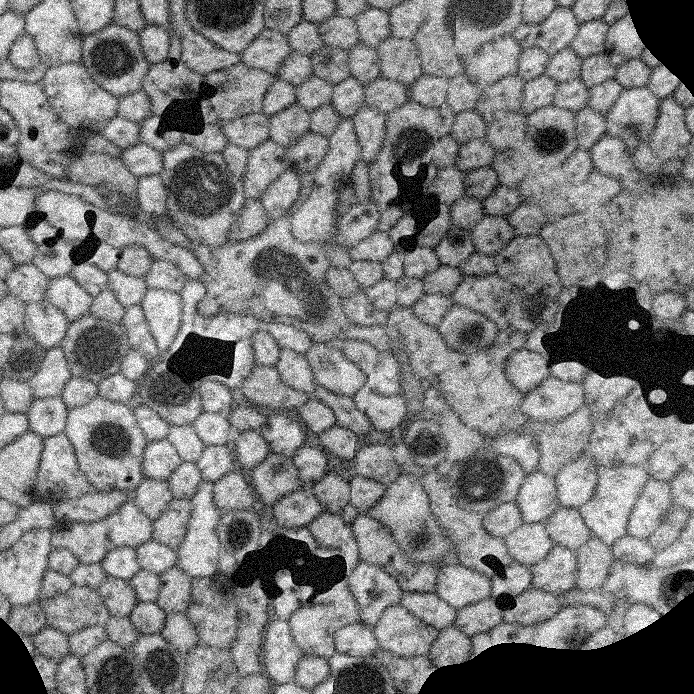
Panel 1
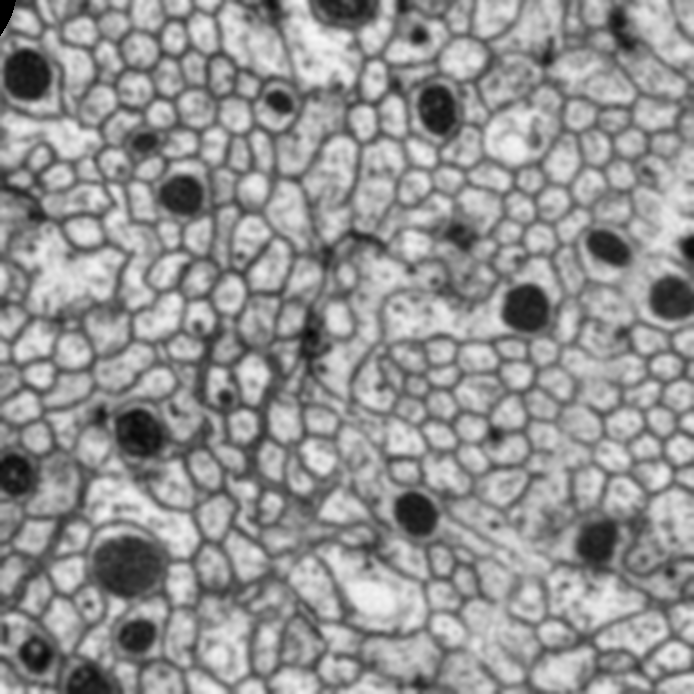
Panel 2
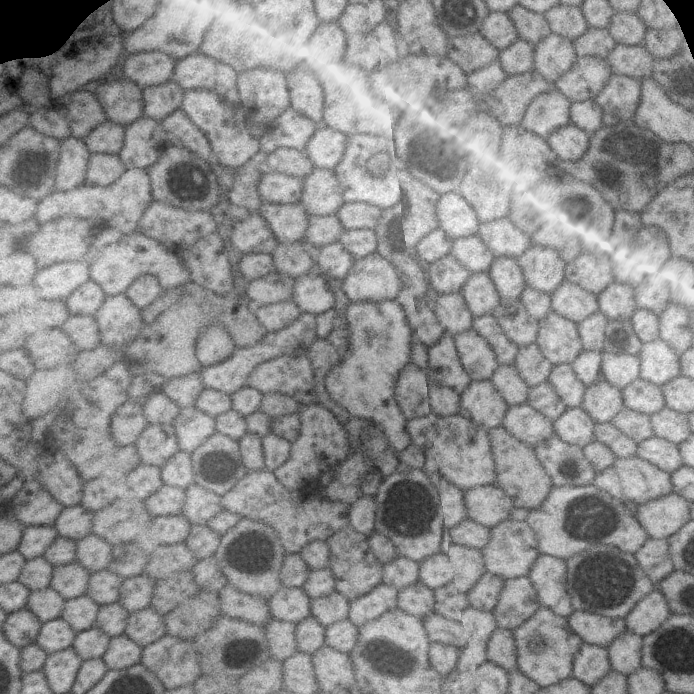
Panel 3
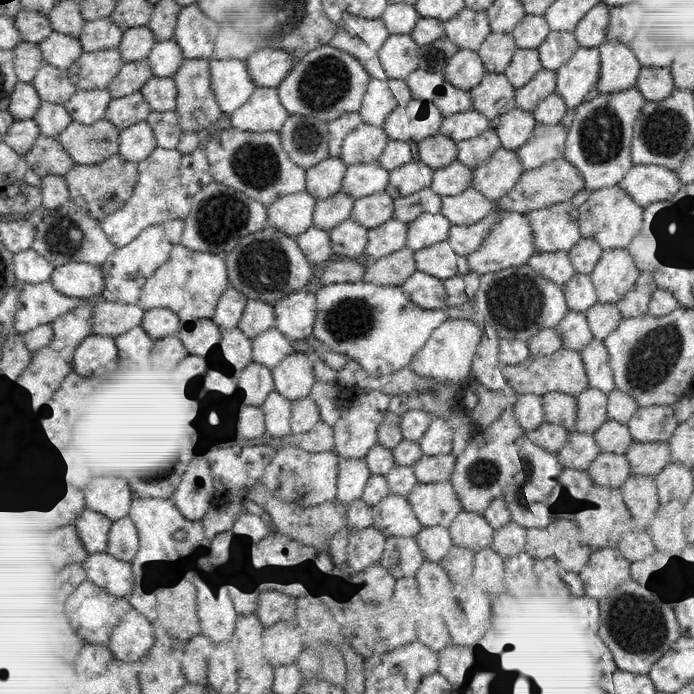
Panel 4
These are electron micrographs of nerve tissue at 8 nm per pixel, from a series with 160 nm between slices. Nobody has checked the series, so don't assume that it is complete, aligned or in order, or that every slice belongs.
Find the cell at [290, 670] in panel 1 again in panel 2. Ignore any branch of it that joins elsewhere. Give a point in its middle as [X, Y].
[73, 536]

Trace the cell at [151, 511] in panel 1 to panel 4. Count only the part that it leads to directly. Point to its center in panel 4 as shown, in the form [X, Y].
[305, 139]

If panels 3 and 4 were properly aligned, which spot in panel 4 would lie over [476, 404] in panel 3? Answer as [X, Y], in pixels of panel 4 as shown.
[463, 213]

